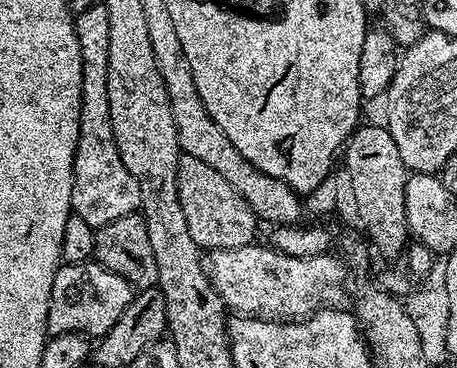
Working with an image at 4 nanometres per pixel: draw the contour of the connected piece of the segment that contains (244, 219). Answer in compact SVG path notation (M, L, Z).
M181 154L178 165L178 201L182 201L182 214L186 217L186 226L190 229L190 237L202 249L221 251L222 249L238 249L257 238L256 214L250 205L236 192L234 185L210 169L198 157Z

